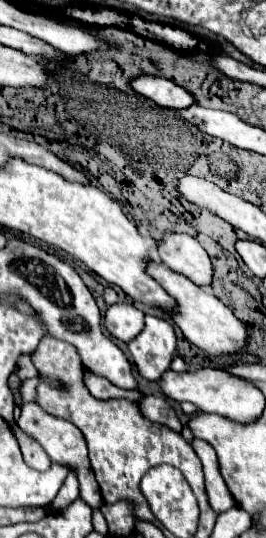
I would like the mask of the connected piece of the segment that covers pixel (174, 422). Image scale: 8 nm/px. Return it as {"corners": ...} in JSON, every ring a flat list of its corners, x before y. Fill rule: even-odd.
{"corners":[[149,395,149,397,145,397,139,405,143,407,143,415,145,415,147,419,151,419,151,421,155,421,155,423,163,423,163,425,167,425,167,427,171,427,171,429,175,429,175,431,181,431,181,429,183,429,183,423,181,423,181,419,177,417,175,409,169,405,169,399,165,399,165,397,161,397,161,395,159,395,159,397]]}

